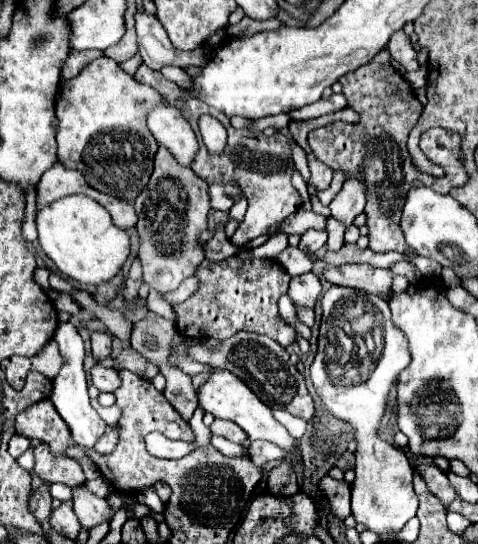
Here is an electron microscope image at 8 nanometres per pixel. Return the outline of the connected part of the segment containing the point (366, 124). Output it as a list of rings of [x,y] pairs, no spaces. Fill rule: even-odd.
[[[386,48],[374,56],[370,66],[348,72],[338,82],[342,84],[342,94],[346,96],[348,106],[358,112],[360,120],[356,124],[332,122],[328,126],[316,128],[308,134],[308,144],[320,162],[328,164],[328,168],[332,168],[334,172],[342,170],[344,180],[348,180],[350,176],[364,180],[368,200],[364,212],[368,216],[366,224],[370,230],[370,248],[374,252],[396,250],[400,254],[412,254],[398,224],[408,188],[420,184],[440,194],[448,194],[452,188],[448,176],[432,178],[430,174],[420,172],[416,166],[412,168],[406,140],[422,114],[422,104],[418,102],[414,88],[404,80],[402,74],[392,68]]]

